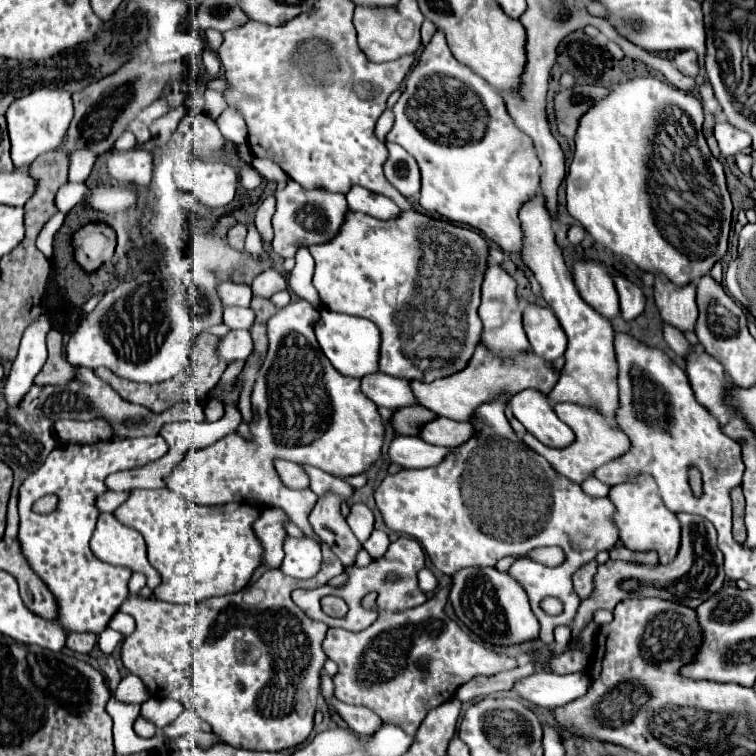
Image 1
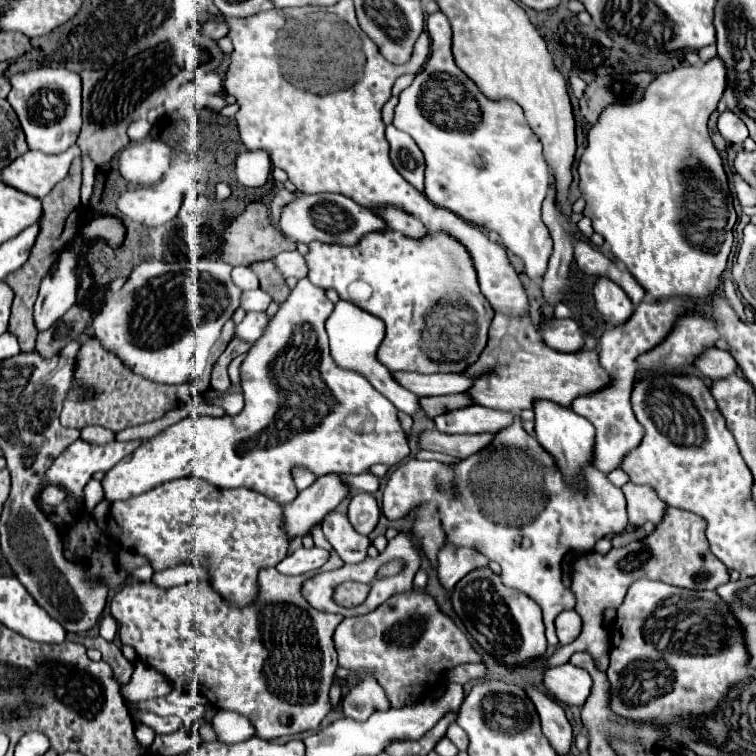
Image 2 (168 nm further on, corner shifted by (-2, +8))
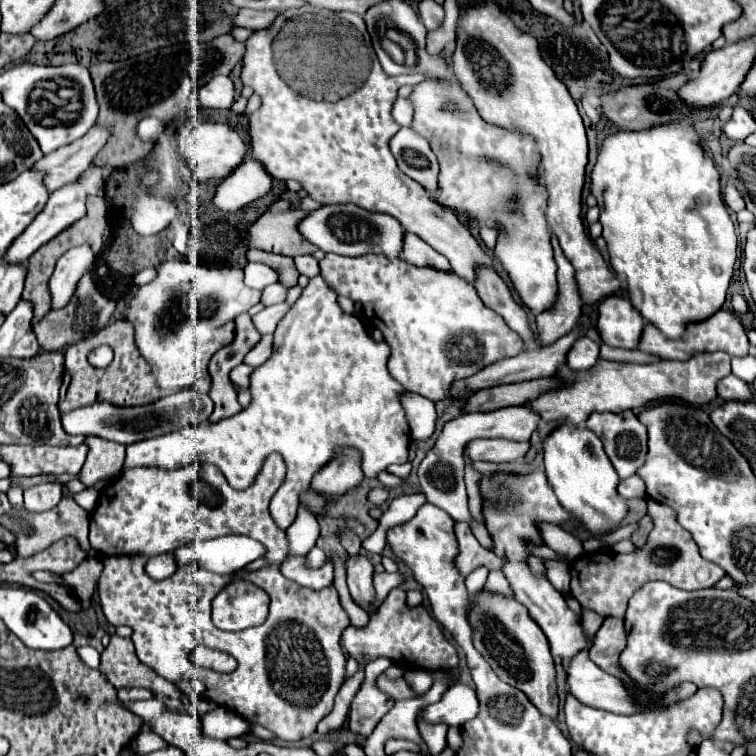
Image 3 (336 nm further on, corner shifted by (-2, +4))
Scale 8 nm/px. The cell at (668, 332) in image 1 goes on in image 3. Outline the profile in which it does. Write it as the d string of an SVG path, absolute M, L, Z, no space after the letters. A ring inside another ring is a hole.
M728 374L724 380L718 384L718 396L724 400L750 400L752 390L746 382L736 378L734 374Z

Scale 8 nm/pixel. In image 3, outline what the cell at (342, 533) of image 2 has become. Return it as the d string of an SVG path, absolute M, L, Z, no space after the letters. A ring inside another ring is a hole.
M346 556L346 578L348 578L348 588L356 604L362 608L370 606L370 600L374 598L374 588L372 588L372 574L374 568L366 556Z

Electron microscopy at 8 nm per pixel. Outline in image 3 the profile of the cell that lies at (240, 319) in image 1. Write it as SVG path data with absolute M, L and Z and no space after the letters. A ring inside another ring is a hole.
M276 282L276 284L270 284L270 286L266 286L266 288L262 290L260 302L262 302L264 306L272 306L272 304L284 302L284 298L286 298L286 288L284 288L280 282Z

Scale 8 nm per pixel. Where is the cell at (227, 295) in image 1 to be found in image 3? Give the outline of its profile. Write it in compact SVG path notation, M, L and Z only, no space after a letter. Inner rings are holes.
M246 264L244 268L244 284L256 290L264 290L268 284L276 282L276 272L264 264Z

